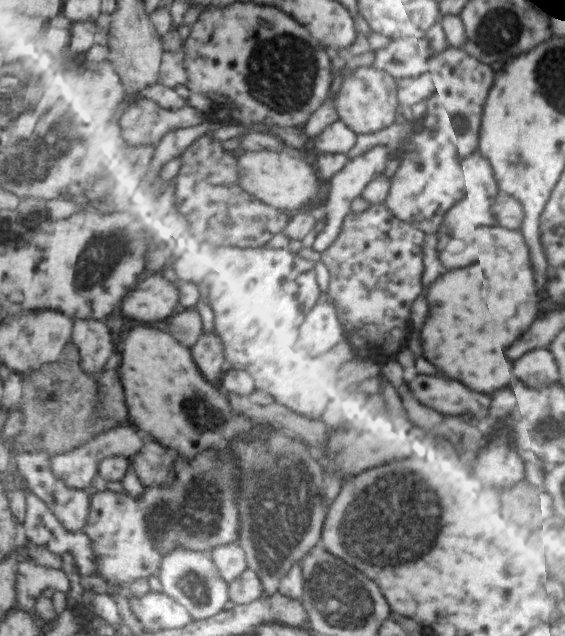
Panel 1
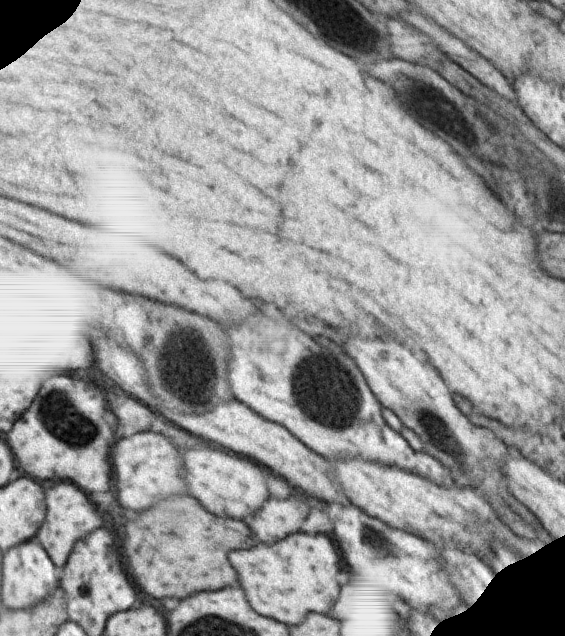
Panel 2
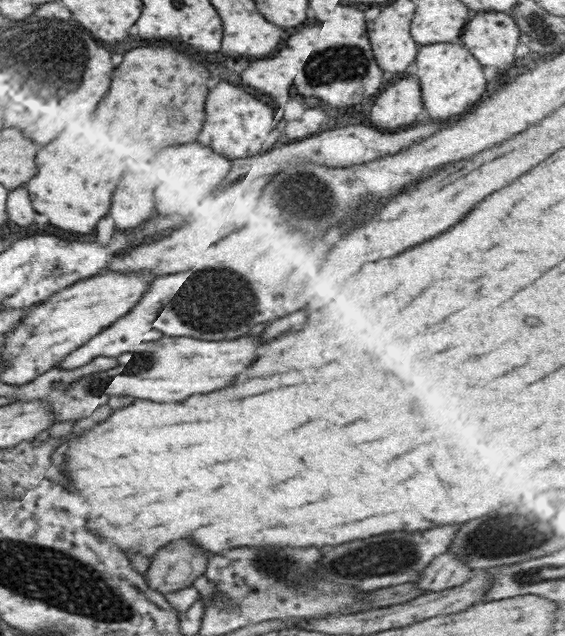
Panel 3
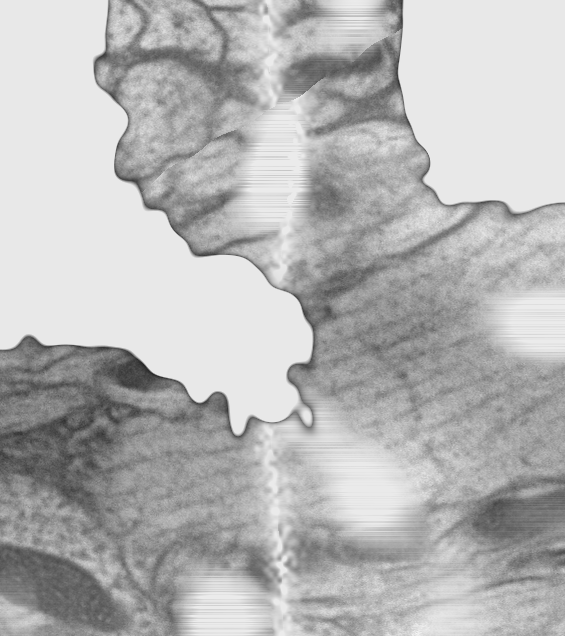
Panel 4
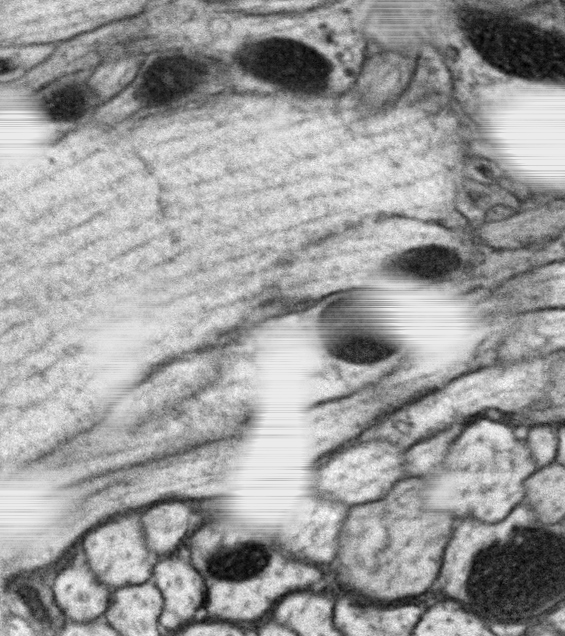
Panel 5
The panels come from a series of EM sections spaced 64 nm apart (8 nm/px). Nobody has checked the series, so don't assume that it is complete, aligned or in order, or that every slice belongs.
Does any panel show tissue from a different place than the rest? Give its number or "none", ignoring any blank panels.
1

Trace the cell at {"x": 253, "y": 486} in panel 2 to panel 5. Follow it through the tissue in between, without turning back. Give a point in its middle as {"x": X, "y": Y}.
{"x": 355, "y": 475}

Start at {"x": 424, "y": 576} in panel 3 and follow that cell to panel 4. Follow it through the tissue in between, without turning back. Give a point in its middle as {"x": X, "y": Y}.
{"x": 455, "y": 549}

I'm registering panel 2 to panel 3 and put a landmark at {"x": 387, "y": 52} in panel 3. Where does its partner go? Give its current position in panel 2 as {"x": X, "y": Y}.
{"x": 23, "y": 390}

